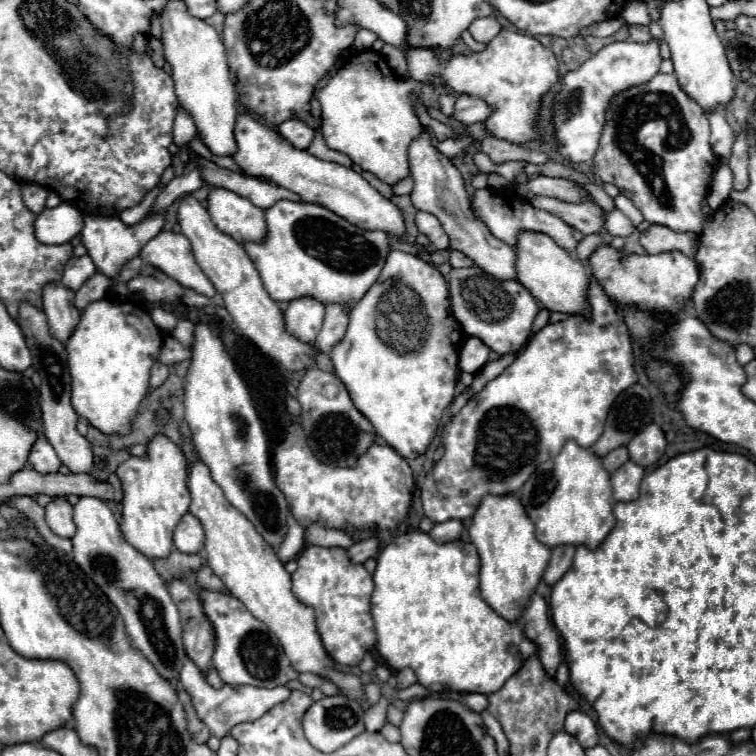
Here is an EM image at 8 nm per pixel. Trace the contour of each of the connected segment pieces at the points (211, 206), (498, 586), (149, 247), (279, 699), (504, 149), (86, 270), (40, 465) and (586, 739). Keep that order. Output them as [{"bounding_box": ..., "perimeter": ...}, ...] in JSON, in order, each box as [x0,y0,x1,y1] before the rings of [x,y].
[{"bounding_box":[207,187,265,245],"perimeter":[[[211,187],[207,197],[207,209],[213,223],[241,245],[265,237],[263,209],[253,207],[249,199],[229,189]]]},{"bounding_box":[467,493,551,621],"perimeter":[[[515,493],[483,495],[467,531],[481,559],[481,597],[501,617],[509,621],[521,619],[521,607],[529,601],[529,595],[533,595],[551,557],[551,549],[535,537],[533,521],[529,519],[521,499]]]},{"bounding_box":[139,231,215,297],"perimeter":[[[161,231],[141,249],[139,257],[177,279],[183,287],[193,287],[193,291],[207,297],[215,295],[213,283],[209,283],[205,273],[199,269],[191,243],[183,233]]]},{"bounding_box":[181,657,291,737],"perimeter":[[[187,657],[185,663],[183,663],[183,669],[181,669],[181,683],[183,687],[189,691],[189,695],[193,697],[193,705],[197,709],[197,715],[199,719],[211,729],[211,735],[215,737],[225,737],[233,725],[237,723],[243,723],[243,721],[253,721],[253,719],[259,719],[263,713],[267,713],[269,709],[273,709],[275,705],[283,703],[289,699],[291,695],[291,689],[285,687],[285,685],[279,685],[279,687],[273,687],[273,689],[265,689],[265,687],[253,687],[253,685],[239,685],[239,687],[233,687],[233,685],[223,685],[221,689],[213,689],[211,685],[205,683],[205,679],[201,677],[201,671],[197,669],[197,665]]]},{"bounding_box":[481,137,549,165],"perimeter":[[[487,137],[481,143],[481,151],[487,153],[493,163],[503,163],[503,161],[533,161],[533,165],[549,163],[549,155],[543,151],[525,151],[519,145],[495,137]]]},{"bounding_box":[61,255,97,291],"perimeter":[[[89,255],[71,257],[69,263],[65,265],[65,273],[63,273],[61,281],[67,287],[71,287],[73,291],[77,291],[77,287],[81,287],[81,283],[85,283],[85,279],[89,279],[95,271],[97,271],[97,267]]]},{"bounding_box":[29,433,61,473],"perimeter":[[[39,433],[35,445],[29,453],[29,465],[41,473],[57,473],[57,469],[61,465],[55,449],[51,447],[51,443],[47,441],[47,437],[43,433]]]},{"bounding_box":[565,711,599,747],"perimeter":[[[571,711],[565,719],[565,731],[569,731],[583,747],[595,747],[599,743],[595,721],[583,711]]]}]

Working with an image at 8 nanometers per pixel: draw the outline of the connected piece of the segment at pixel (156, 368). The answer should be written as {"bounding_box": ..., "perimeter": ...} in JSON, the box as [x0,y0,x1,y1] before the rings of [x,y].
{"bounding_box":[149,361,169,391],"perimeter":[[[157,361],[157,363],[153,365],[151,375],[153,375],[153,379],[151,379],[151,387],[149,387],[149,391],[153,391],[153,389],[157,389],[157,387],[163,385],[163,381],[165,381],[167,375],[169,375],[169,369],[167,369],[163,363]]]}

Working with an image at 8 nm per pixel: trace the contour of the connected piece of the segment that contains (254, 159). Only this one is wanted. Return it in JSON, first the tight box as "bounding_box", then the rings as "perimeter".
{"bounding_box":[233,113,405,237],"perimeter":[[[241,113],[235,123],[235,141],[237,151],[233,153],[233,161],[239,169],[249,177],[265,177],[301,197],[301,201],[317,203],[359,229],[365,231],[385,231],[389,237],[405,237],[405,221],[401,211],[385,199],[377,189],[373,189],[357,171],[347,169],[343,165],[321,161],[313,157],[305,149],[293,147],[287,139],[283,139],[275,129],[263,125],[255,115]]]}

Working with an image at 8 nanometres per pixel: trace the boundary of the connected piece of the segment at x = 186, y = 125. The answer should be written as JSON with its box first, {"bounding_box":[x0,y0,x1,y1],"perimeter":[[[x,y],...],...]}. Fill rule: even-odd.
{"bounding_box":[173,107,197,147],"perimeter":[[[179,107],[177,109],[177,115],[175,115],[175,125],[173,125],[173,141],[177,147],[183,147],[187,145],[193,137],[197,135],[197,127],[195,127],[195,121],[191,119],[191,115]]]}

